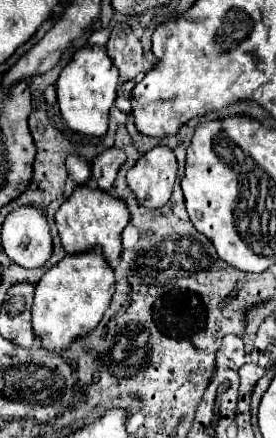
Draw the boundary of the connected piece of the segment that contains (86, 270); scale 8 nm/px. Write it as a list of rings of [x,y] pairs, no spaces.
[[[75,254],[75,258],[65,256],[41,278],[35,288],[35,302],[31,310],[33,334],[41,338],[41,346],[49,352],[59,354],[67,350],[75,338],[83,338],[97,328],[109,308],[113,292],[113,268],[107,266],[99,254]]]

